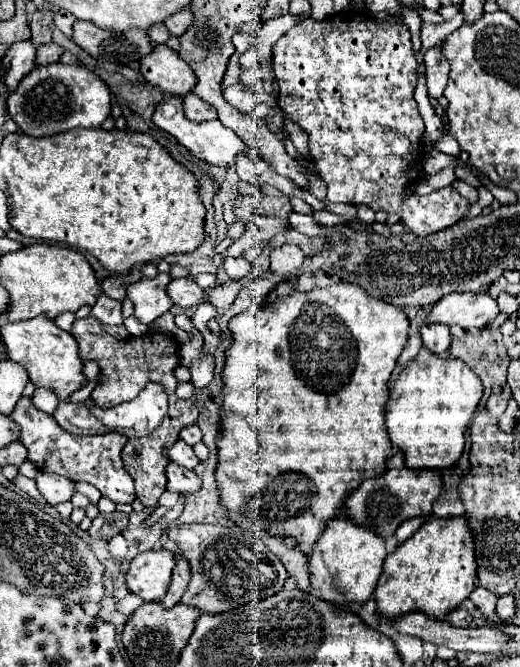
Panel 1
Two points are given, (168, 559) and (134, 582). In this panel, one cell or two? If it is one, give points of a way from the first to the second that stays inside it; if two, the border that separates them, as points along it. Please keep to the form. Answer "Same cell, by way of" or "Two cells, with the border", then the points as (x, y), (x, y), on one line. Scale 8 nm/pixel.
Same cell, by way of (151, 568)

